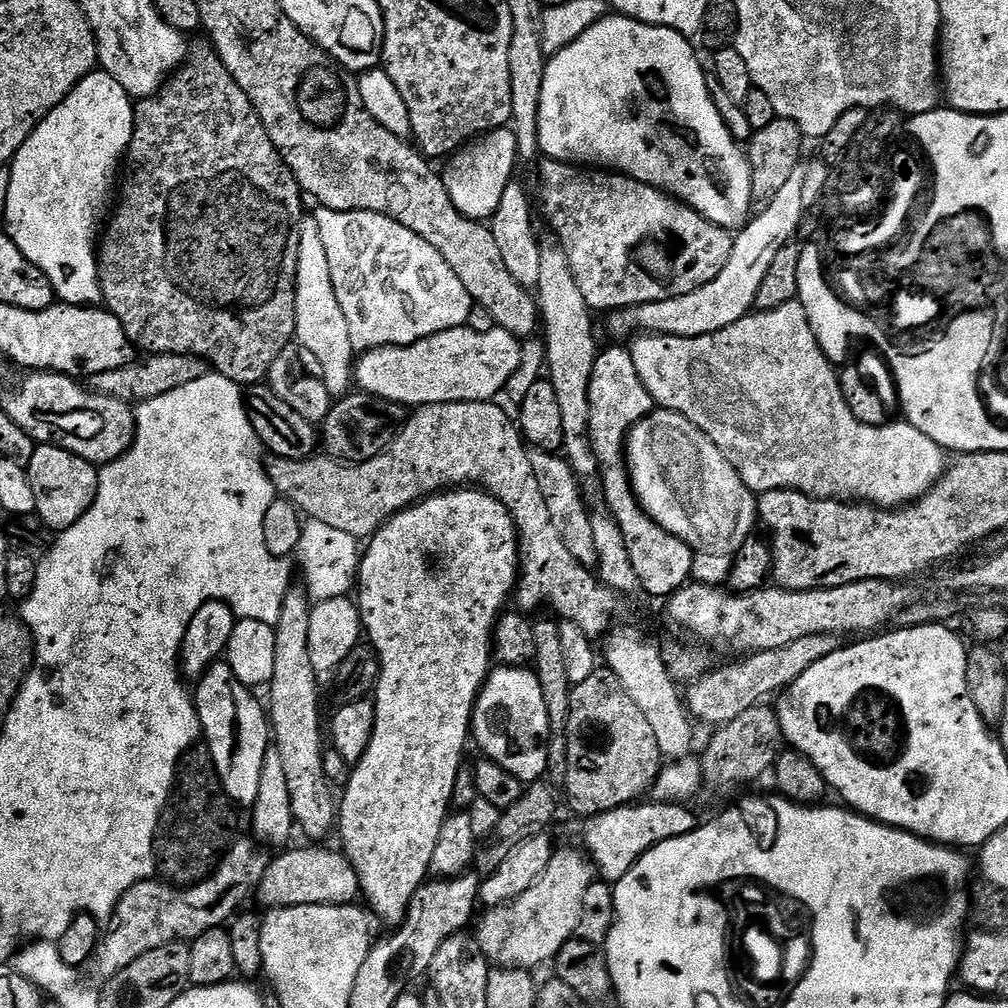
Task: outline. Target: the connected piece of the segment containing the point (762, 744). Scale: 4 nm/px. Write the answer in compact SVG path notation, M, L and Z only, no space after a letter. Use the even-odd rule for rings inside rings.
M761 702L755 708L738 714L728 724L719 725L702 755L703 783L713 784L716 788L736 788L759 778L763 772L771 773L776 757L782 748L780 717L775 707L767 708ZM781 744L781 745L780 745Z

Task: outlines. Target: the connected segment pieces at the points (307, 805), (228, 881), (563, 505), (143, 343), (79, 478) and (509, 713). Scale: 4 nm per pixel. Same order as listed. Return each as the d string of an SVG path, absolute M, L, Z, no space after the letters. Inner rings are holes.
M293 586L288 589L282 602L282 614L275 626L274 638L274 678L267 685L268 700L266 712L270 717L270 732L274 737L274 746L282 757L282 767L286 773L286 787L290 789L290 806L292 818L297 829L300 828L309 836L309 841L320 842L328 831L338 824L338 796L334 785L326 778L324 753L326 751L326 732L320 729L320 684L318 674L310 662L310 614L313 601L304 586Z
M237 839L212 875L191 888L178 888L160 878L149 878L130 886L113 910L112 919L107 921L109 936L105 935L96 945L96 953L90 961L93 974L107 982L130 966L134 958L142 958L142 954L158 950L158 946L191 942L206 934L206 930L225 927L241 911L240 903L259 887L262 874L268 869L270 856L256 852L256 847L255 839Z
M533 447L528 457L530 466L534 466L534 478L538 478L538 487L542 489L542 498L546 498L550 518L554 522L554 527L558 529L558 535L562 537L566 550L570 550L570 554L574 554L576 561L582 565L598 565L598 546L594 546L592 512L584 499L580 479L563 455Z
M203 43L204 44L196 44L193 48L191 45L191 47L187 49L184 63L165 79L157 92L155 92L153 96L143 97L143 99L135 105L136 121L134 122L132 137L128 143L127 153L122 161L122 179L118 184L118 192L120 188L120 205L117 206L116 213L112 216L112 221L110 221L110 216L106 227L103 229L102 235L99 237L96 269L100 275L100 294L103 307L107 309L107 311L114 313L118 318L118 322L122 322L122 330L126 330L126 338L132 345L139 349L139 351L141 348L141 353L152 354L165 352L166 354L190 354L191 356L197 356L215 369L219 375L230 378L235 384L251 386L261 383L261 381L267 377L270 366L274 362L274 358L278 358L278 354L282 354L282 350L293 343L296 335L296 271L298 270L300 223L306 218L306 212L304 212L305 197L301 193L300 183L294 178L294 174L286 166L284 159L280 157L280 152L274 146L274 142L270 142L270 134L266 134L266 126L262 126L262 118L258 118L258 114L254 110L250 98L246 98L242 86L238 86L238 82L234 82L230 70L226 70L222 58L216 53L211 43Z
M42 444L34 450L34 458L26 465L30 486L34 486L35 515L42 518L49 530L63 530L74 526L94 502L98 494L97 465L86 458L53 444Z
M528 666L493 667L472 712L471 735L474 744L484 751L481 753L522 781L539 780L548 770L548 740L551 734L546 698L542 698L542 686L535 671Z

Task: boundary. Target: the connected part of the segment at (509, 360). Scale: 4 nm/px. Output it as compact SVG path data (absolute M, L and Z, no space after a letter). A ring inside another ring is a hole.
M451 328L433 336L422 338L406 346L388 344L385 348L370 348L364 356L355 361L354 380L369 396L377 396L395 404L419 406L422 404L449 404L450 402L489 402L497 399L496 395L512 380L512 375L520 368L520 344L517 337L506 330L495 328L486 334L478 334L478 330Z

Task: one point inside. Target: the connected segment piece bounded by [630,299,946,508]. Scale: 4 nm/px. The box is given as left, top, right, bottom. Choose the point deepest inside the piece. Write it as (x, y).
(763, 390)

